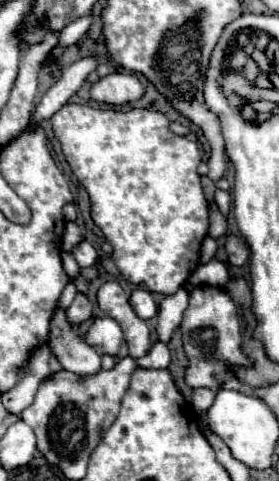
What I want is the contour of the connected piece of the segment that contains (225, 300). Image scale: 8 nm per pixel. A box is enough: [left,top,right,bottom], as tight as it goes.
[180,285,250,391]

